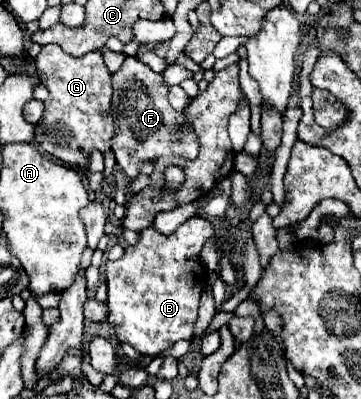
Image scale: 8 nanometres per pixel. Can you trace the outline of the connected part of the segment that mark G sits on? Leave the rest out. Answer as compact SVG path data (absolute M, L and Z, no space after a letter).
M48 44L36 56L36 66L44 74L44 86L50 90L50 96L44 102L46 108L42 122L36 124L34 144L42 148L42 140L50 140L48 152L68 166L86 164L86 156L92 148L106 152L110 148L114 130L114 118L110 116L112 82L110 72L100 58L100 52L94 50L82 58L74 58L68 56L58 45Z

